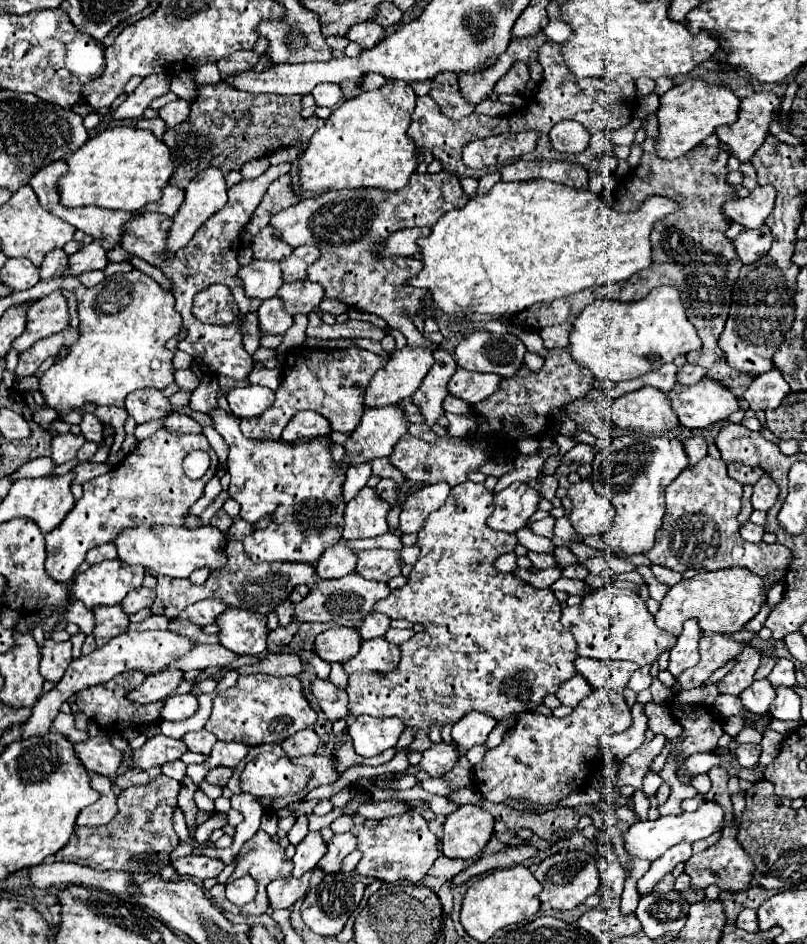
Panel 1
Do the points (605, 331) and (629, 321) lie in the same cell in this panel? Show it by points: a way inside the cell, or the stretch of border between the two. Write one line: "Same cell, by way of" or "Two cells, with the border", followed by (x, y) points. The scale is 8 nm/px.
Same cell, by way of (617, 323)

